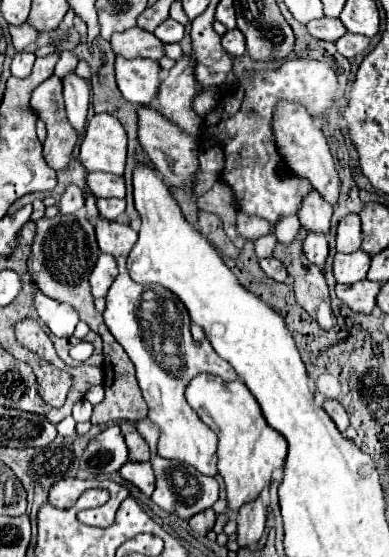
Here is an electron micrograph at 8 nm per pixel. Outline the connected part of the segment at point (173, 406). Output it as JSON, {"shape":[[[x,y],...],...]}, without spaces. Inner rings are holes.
{"shape":[[[102,217],[94,223],[94,229],[100,251],[114,255],[120,271],[106,295],[104,323],[136,367],[136,379],[148,403],[148,419],[160,429],[158,455],[188,463],[200,473],[214,477],[218,449],[216,433],[186,403],[184,389],[188,381],[198,373],[212,373],[228,381],[236,381],[238,375],[228,361],[214,353],[208,339],[196,341],[190,335],[190,317],[174,293],[168,293],[160,285],[138,285],[130,279],[126,271],[126,257],[134,247],[138,233],[130,225],[106,221]]]}

